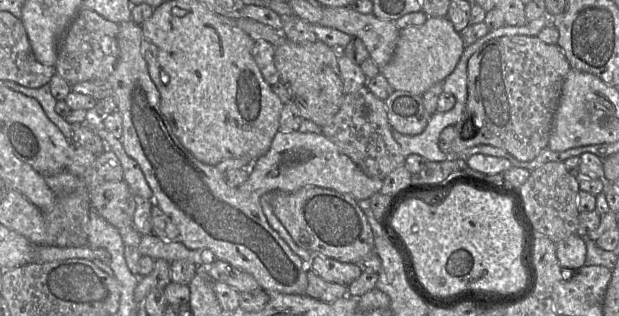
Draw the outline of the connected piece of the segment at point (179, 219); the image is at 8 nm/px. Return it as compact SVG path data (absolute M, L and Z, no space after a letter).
M132 20L122 22L118 24L118 33L117 33L117 44L119 48L119 54L117 62L112 73L107 78L107 81L112 87L112 97L114 98L117 111L122 116L122 128L123 133L121 137L122 146L126 154L137 162L139 165L147 184L153 192L154 205L158 206L167 216L171 218L176 227L179 230L179 241L182 242L188 249L199 250L207 249L211 251L214 255L215 260L225 261L229 263L232 267L239 269L245 273L250 274L259 284L260 288L265 290L270 294L295 294L295 295L305 295L307 288L307 271L308 264L305 264L299 256L297 256L287 243L279 236L279 234L269 225L262 207L261 207L261 197L264 194L271 194L273 191L284 191L284 192L294 192L304 187L321 187L325 189L330 189L337 191L341 194L348 194L352 196L355 200L360 201L364 199L370 199L372 195L378 193L383 185L383 180L374 179L368 177L347 155L345 155L333 142L327 139L322 134L315 134L310 132L284 132L279 130L270 145L268 151L259 157L253 164L250 169L250 175L246 182L237 187L232 187L227 183L226 176L221 173L216 166L207 165L205 163L197 160L188 150L186 150L179 142L178 138L172 131L171 125L167 119L162 115L160 111L160 94L155 84L151 80L147 68L147 64L142 56L143 49L143 37L141 26L135 24Z

